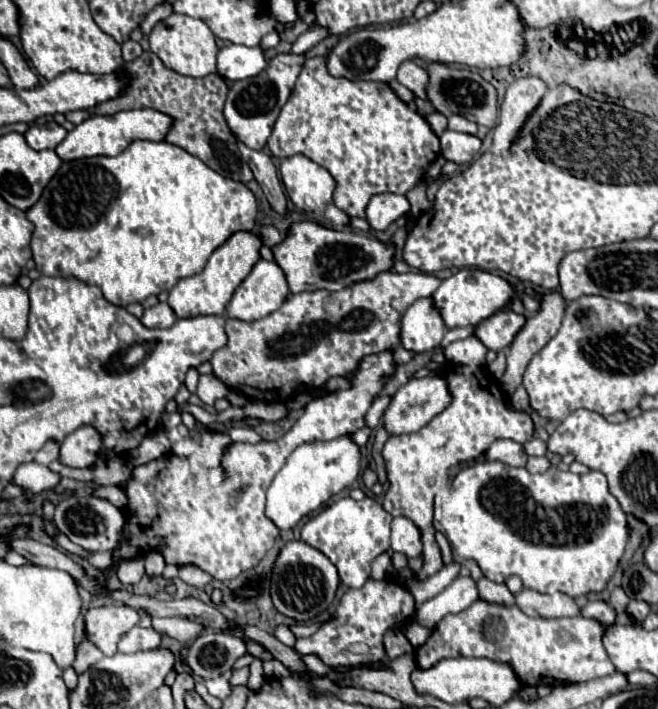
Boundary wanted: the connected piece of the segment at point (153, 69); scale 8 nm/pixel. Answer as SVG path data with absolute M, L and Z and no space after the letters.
M143 51L143 55L139 55L137 59L123 63L119 73L121 71L129 73L129 83L121 91L119 97L109 99L105 103L99 103L97 107L91 107L91 109L71 111L65 117L71 123L79 125L81 121L95 117L95 115L113 115L123 109L149 107L149 109L161 111L173 119L169 133L165 135L163 141L173 143L173 145L189 151L191 155L199 157L205 165L209 165L213 171L221 173L223 177L233 177L235 181L243 181L243 183L253 179L249 165L239 157L237 139L233 137L231 129L225 123L223 103L225 103L225 95L227 95L227 85L217 73L211 73L201 79L179 75L179 73L167 69L153 51Z

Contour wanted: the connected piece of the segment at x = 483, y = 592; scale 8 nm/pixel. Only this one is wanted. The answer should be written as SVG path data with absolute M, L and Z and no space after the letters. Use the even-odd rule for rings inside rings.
M481 577L477 581L477 591L479 591L479 597L489 601L489 603L501 603L501 605L513 605L515 603L515 597L507 589L505 583L495 583L487 577Z

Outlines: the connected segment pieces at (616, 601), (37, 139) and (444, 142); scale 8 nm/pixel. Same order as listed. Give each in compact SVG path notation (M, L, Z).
M615 587L611 591L611 601L609 603L615 607L615 611L625 611L627 603L629 603L629 597L625 595L625 591L621 587Z
M53 121L45 125L37 125L37 123L31 125L29 131L25 133L25 139L35 151L41 151L41 149L55 149L65 139L65 135L67 131Z
M451 129L443 131L443 135L439 137L439 143L441 143L441 157L457 165L471 163L481 149L481 141L475 135L467 135Z

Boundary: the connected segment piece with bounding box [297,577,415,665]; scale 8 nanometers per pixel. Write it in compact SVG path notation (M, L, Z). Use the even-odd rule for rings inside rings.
M373 577L361 589L347 589L339 599L335 615L321 623L321 627L307 639L297 639L297 653L307 655L315 653L325 665L359 665L385 659L383 635L391 627L399 627L403 621L413 617L415 613L415 599L401 583L393 581L377 581ZM355 643L365 643L369 647L367 653L351 651Z

